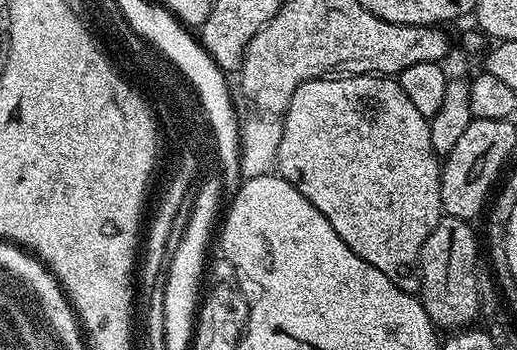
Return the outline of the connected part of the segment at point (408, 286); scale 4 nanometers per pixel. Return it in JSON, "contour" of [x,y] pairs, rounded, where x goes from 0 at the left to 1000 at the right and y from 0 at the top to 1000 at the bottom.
{"contour":[[[648,214],[638,226],[619,226],[615,231],[586,231],[574,260],[559,283],[551,320],[545,326],[547,383],[544,386],[544,420],[540,423],[540,457],[536,463],[538,503],[549,506],[660,671],[660,683],[683,720],[706,751],[729,763],[737,786],[745,786],[768,820],[776,820],[785,837],[801,840],[810,820],[807,789],[807,760],[810,754],[810,720],[830,683],[830,671],[849,646],[853,623],[859,617],[857,583],[853,580],[853,523],[849,497],[853,491],[851,451],[838,431],[834,406],[834,349],[807,306],[799,306],[799,291],[783,274],[783,260],[776,260],[770,229],[749,214]]]}

